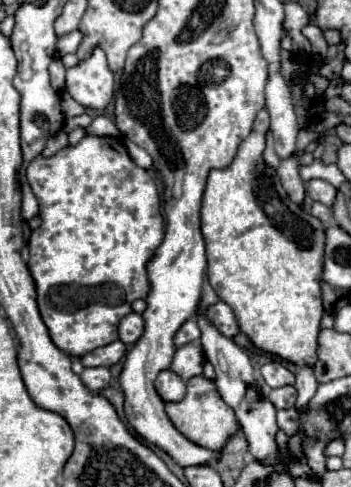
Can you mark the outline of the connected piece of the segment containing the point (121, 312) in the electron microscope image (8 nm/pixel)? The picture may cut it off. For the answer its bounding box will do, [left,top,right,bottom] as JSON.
[28,134,164,358]

